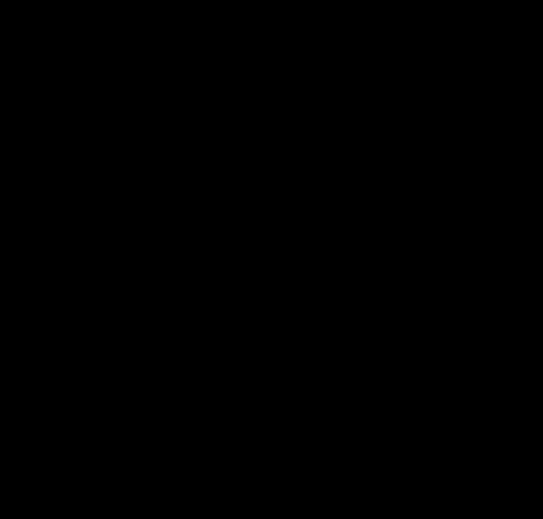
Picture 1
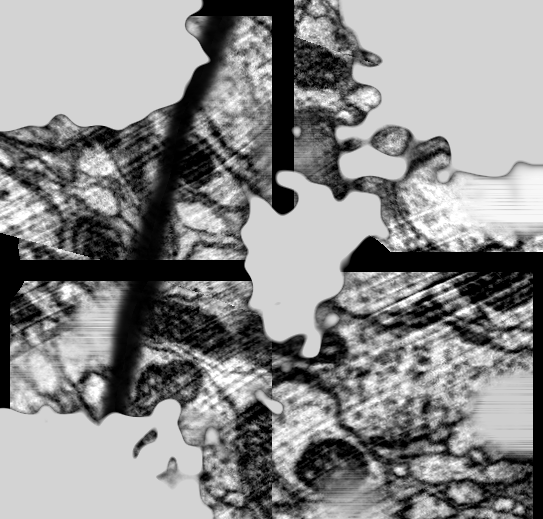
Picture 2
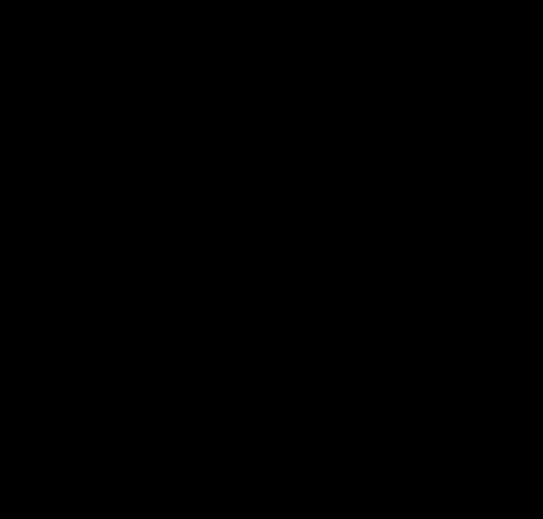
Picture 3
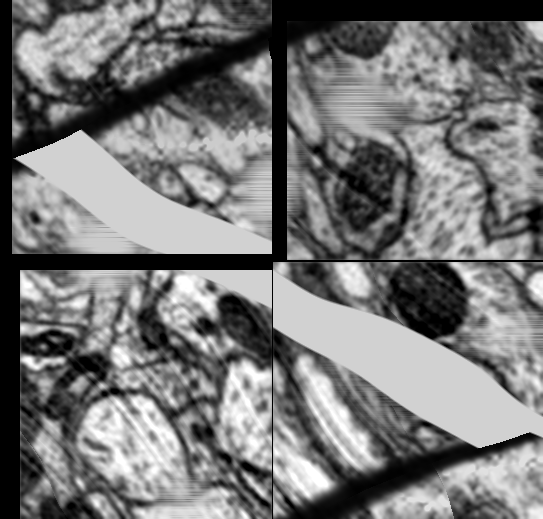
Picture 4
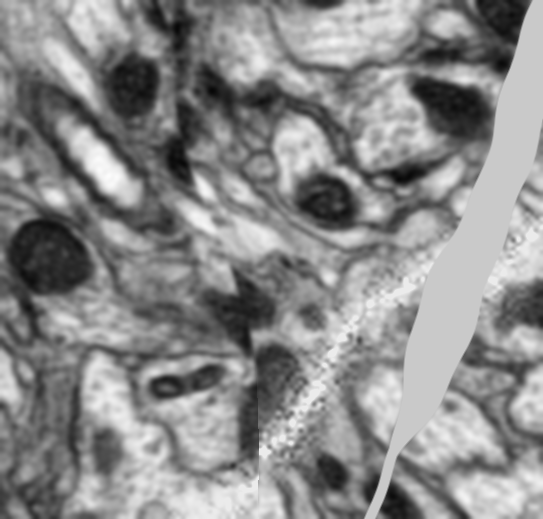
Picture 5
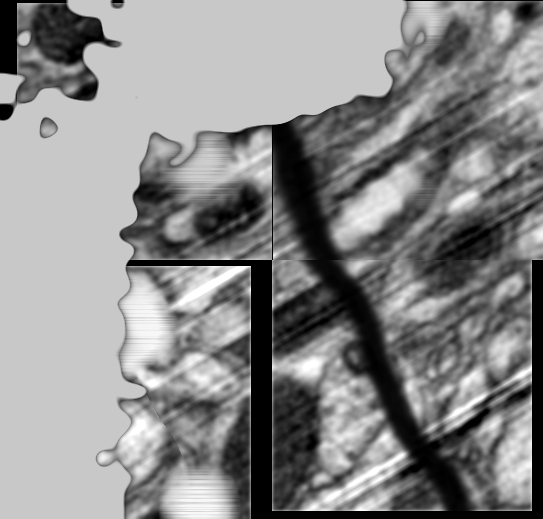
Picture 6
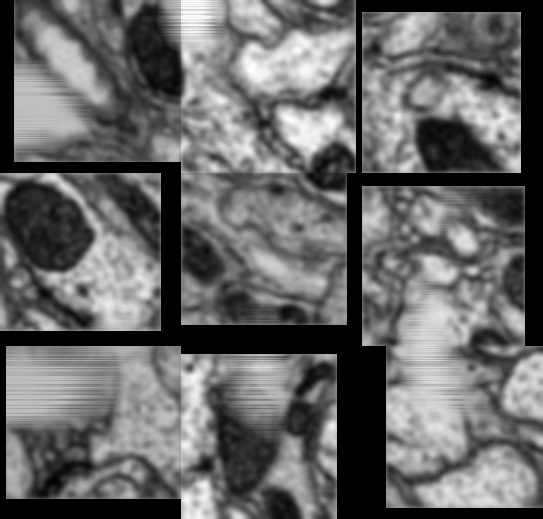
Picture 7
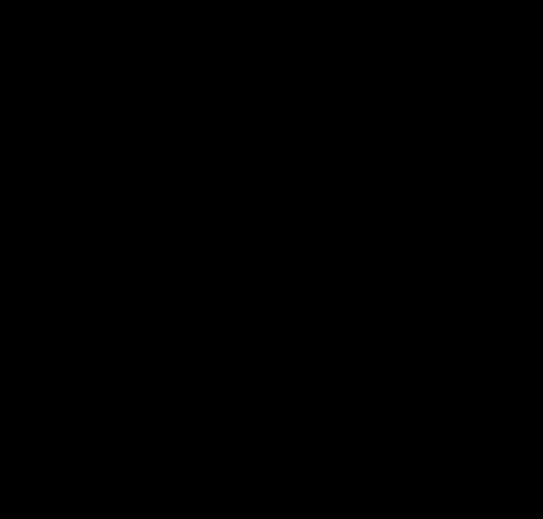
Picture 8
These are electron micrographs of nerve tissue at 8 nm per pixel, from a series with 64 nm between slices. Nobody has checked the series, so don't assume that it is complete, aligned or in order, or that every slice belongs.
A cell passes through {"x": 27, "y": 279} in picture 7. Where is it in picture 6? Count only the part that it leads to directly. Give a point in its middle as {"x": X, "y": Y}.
{"x": 449, "y": 356}

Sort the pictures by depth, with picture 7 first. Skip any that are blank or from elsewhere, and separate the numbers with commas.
7, 4, 5, 6, 2

